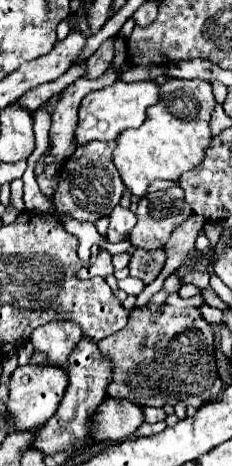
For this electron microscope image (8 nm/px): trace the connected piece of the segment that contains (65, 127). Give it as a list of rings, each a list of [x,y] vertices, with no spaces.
[[[104,77],[100,79],[76,79],[72,85],[68,85],[62,91],[62,99],[58,99],[58,107],[52,113],[52,129],[50,129],[50,139],[52,139],[52,157],[56,163],[66,161],[74,151],[74,129],[78,123],[78,107],[80,101],[90,93],[106,87]]]

